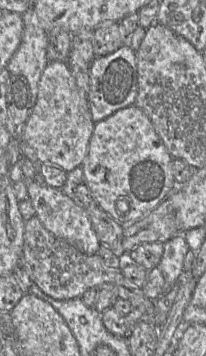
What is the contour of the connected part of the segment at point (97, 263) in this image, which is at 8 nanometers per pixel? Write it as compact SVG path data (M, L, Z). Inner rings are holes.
M37 216L25 221L22 264L32 282L54 299L81 298L90 288L113 284L120 299L129 301L134 308L143 312L142 319L147 319L147 315L153 314L153 300L144 295L142 288L126 279L121 269L109 268L98 254L86 255L57 238L43 226Z

